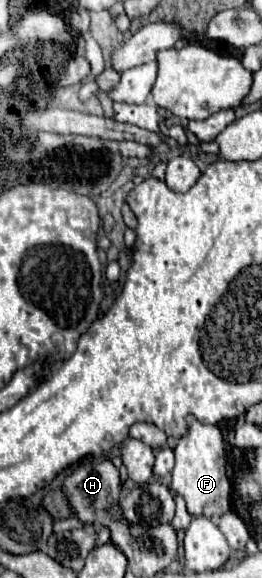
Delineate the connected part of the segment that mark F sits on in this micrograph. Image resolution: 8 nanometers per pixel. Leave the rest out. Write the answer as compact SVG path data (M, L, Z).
M193 415L185 417L187 433L179 437L173 453L175 453L175 467L173 467L173 489L175 493L183 495L187 503L187 511L195 515L207 515L209 519L217 519L231 509L229 493L231 483L227 479L226 444L217 425L203 425Z

